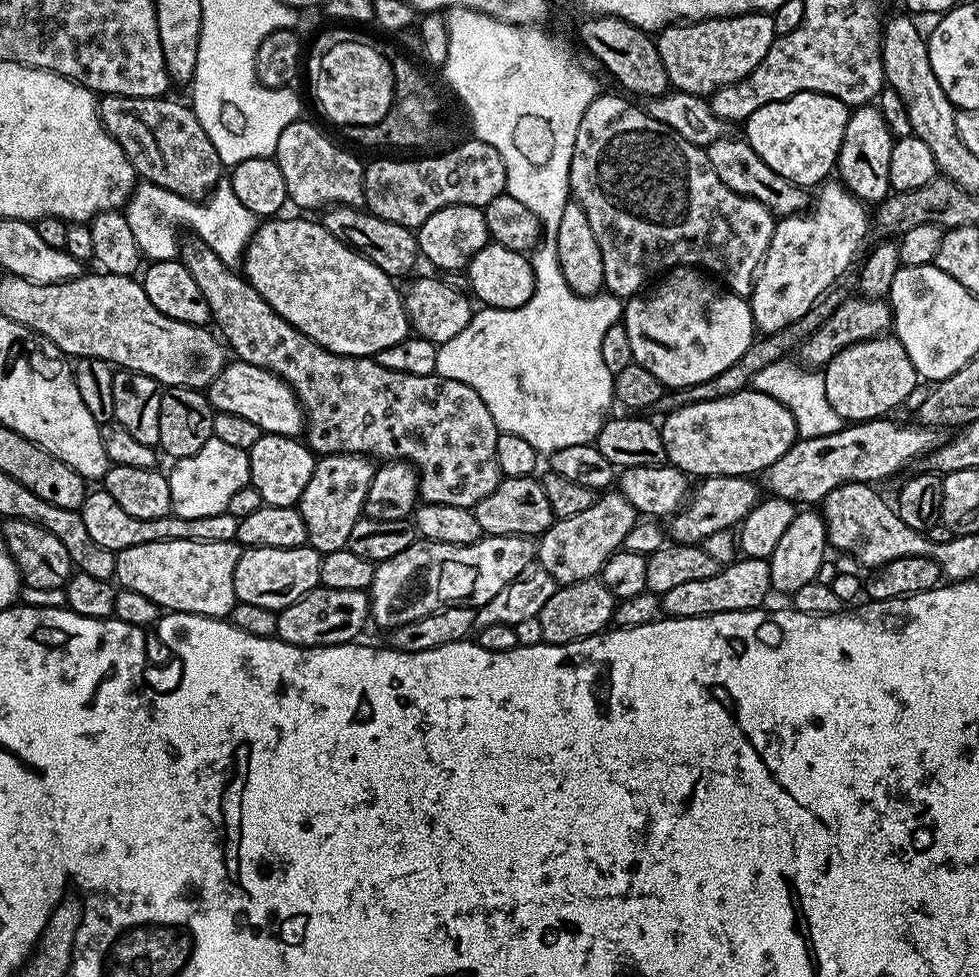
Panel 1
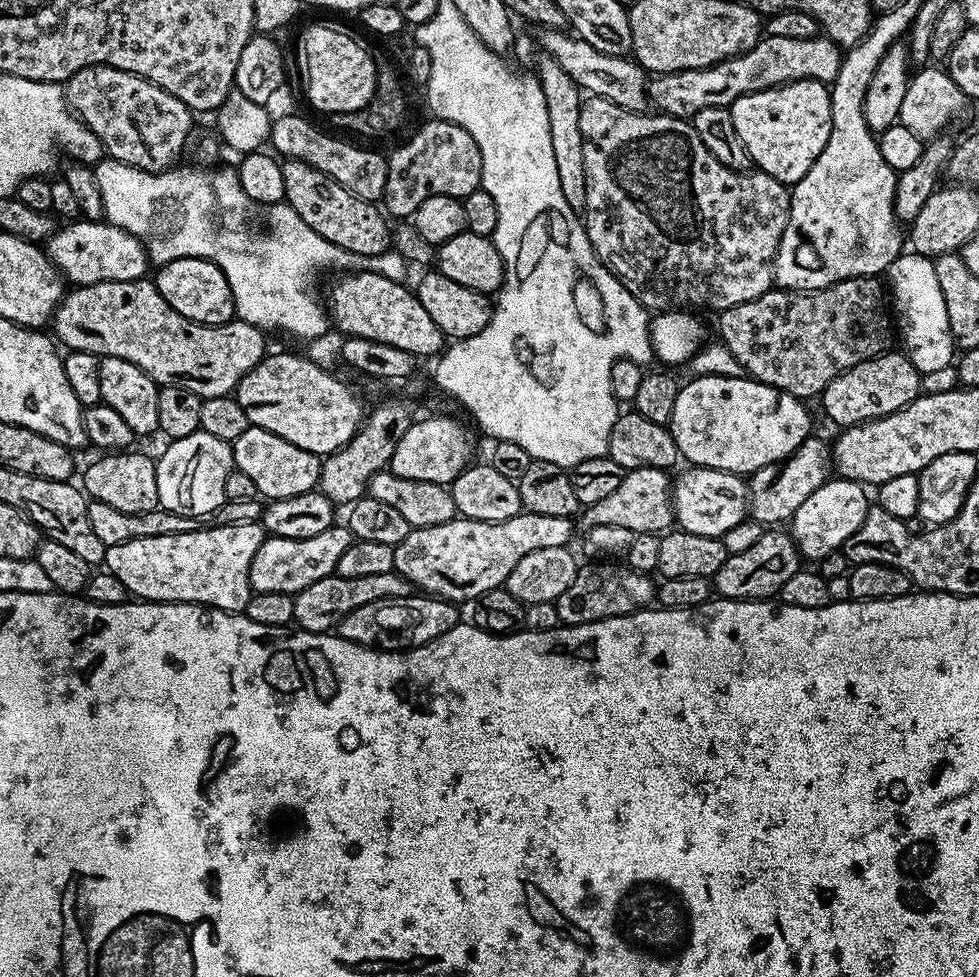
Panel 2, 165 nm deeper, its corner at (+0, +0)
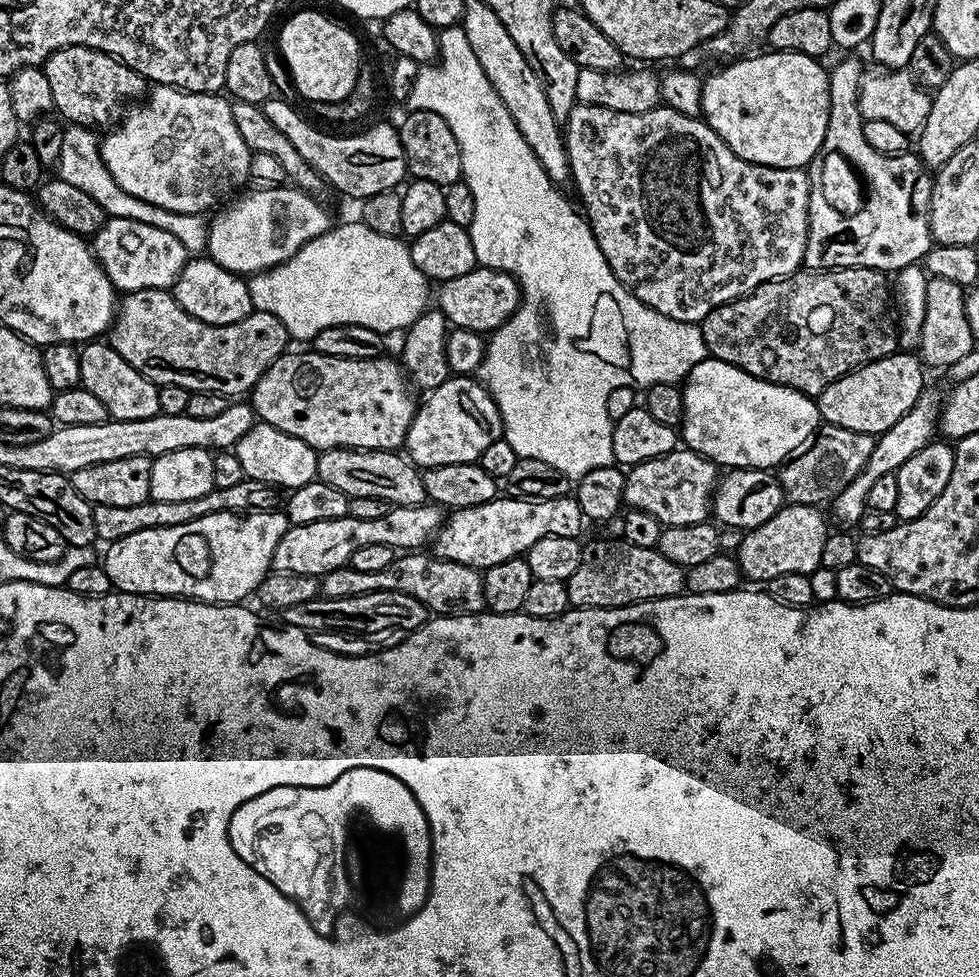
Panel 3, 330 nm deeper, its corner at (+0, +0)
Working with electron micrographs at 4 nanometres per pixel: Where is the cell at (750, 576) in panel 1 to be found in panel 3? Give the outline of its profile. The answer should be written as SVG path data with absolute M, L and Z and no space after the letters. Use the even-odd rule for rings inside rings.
M785 503L778 514L770 518L770 522L762 522L762 526L747 529L742 546L734 553L741 577L745 581L767 582L770 578L778 578L778 574L812 576L814 570L821 567L822 548L830 533L830 527L820 512L823 511L814 504Z

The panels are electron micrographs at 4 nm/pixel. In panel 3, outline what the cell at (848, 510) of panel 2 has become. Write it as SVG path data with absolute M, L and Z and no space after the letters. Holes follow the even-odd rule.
M925 390L920 393L918 402L914 402L914 406L910 406L910 410L906 414L902 414L902 418L898 418L898 422L894 422L894 426L890 426L890 430L876 436L874 454L870 454L870 462L866 462L866 466L858 474L858 478L854 478L854 482L850 482L850 486L846 486L846 490L842 490L842 494L838 494L836 499L831 501L830 509L832 508L837 522L840 523L837 525L859 525L865 512L869 511L868 491L870 486L874 486L874 481L882 478L882 474L897 472L902 466L902 462L906 462L906 458L918 454L918 450L922 450L927 444L932 443L938 432L941 407L942 396L931 390Z

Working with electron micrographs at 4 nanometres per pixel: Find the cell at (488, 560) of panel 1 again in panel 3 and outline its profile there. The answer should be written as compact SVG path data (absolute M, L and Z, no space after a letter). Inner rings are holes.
M504 494L490 502L482 502L482 506L455 509L434 537L434 552L444 560L483 570L515 556L524 556L538 538L579 537L580 527L585 524L578 502L571 495L545 500L515 500Z

